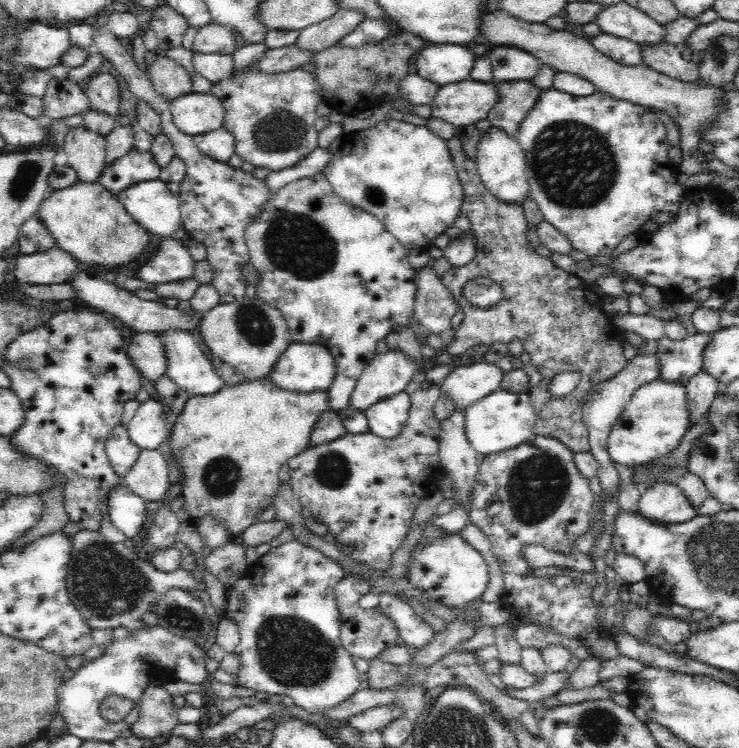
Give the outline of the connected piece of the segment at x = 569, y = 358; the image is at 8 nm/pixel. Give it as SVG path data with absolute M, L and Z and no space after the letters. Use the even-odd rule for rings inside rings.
M455 135L446 138L446 146L449 149L450 158L453 159L454 169L457 170L458 181L462 185L462 216L467 216L470 222L470 236L476 239L474 247L477 253L466 265L454 266L441 276L443 285L448 288L452 296L457 301L460 310L464 313L464 318L458 328L455 329L454 341L447 348L448 354L461 356L470 353L475 346L496 343L508 344L514 339L518 339L524 346L526 362L530 363L542 377L537 388L529 392L533 409L536 413L536 424L533 435L545 435L548 438L555 438L568 447L574 454L589 452L589 438L586 432L585 422L582 421L582 402L591 389L602 382L613 378L626 367L627 360L623 354L622 332L613 324L612 316L608 317L603 312L603 298L595 290L589 278L583 279L578 275L571 275L547 259L538 255L536 248L530 245L526 239L526 231L530 229L528 221L524 215L522 205L515 205L511 202L498 200L483 184L481 176L478 174L476 163L464 152L462 139ZM483 276L491 278L497 282L503 290L503 297L495 307L483 309L473 306L470 301L462 295L464 285L473 278ZM564 370L575 370L580 373L582 380L574 388L572 394L566 394L562 398L550 395L547 387L550 382Z

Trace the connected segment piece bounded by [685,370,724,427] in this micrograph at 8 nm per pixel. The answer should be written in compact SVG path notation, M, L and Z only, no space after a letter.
M702 370L688 382L685 390L689 407L689 427L693 427L708 413L710 402L714 401L717 391L723 388L718 380Z

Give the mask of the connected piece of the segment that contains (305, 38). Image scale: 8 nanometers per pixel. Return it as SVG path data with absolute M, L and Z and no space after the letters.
M338 9L332 18L302 28L298 32L298 38L294 45L300 51L316 54L334 46L338 40L346 36L348 32L352 32L364 19L362 13Z

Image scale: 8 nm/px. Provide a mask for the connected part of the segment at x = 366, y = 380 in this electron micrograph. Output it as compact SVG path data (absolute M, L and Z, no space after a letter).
M405 352L378 354L358 378L349 406L364 412L373 404L403 392L417 373L417 364Z

